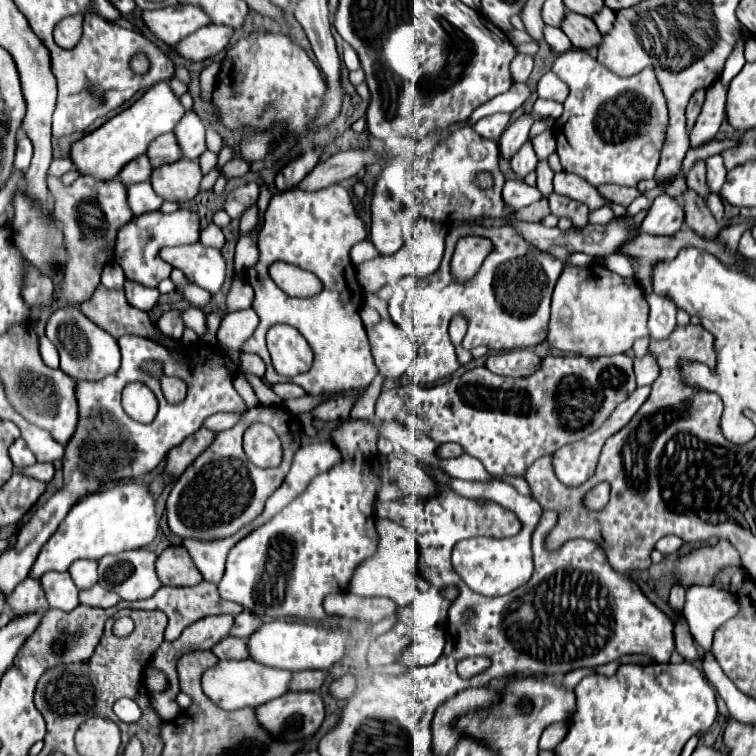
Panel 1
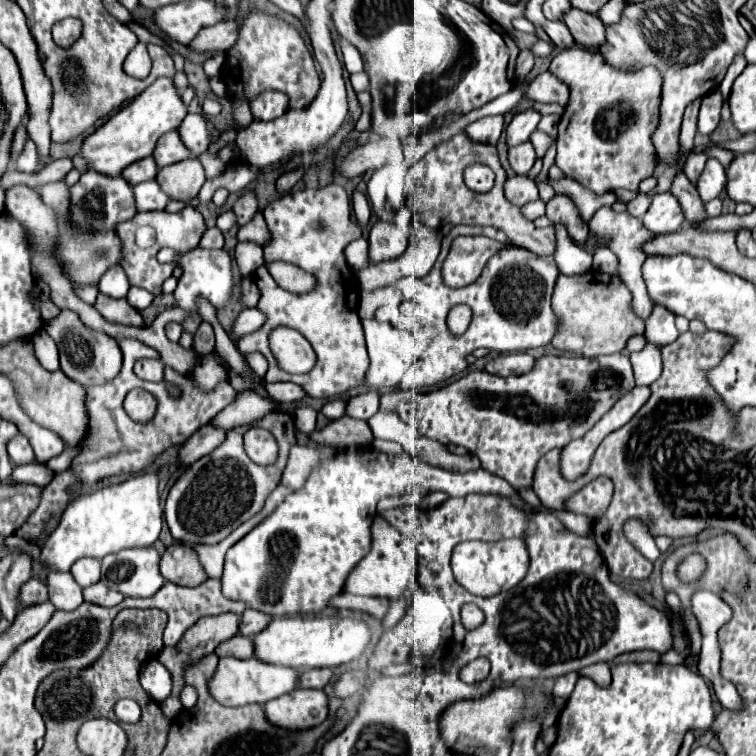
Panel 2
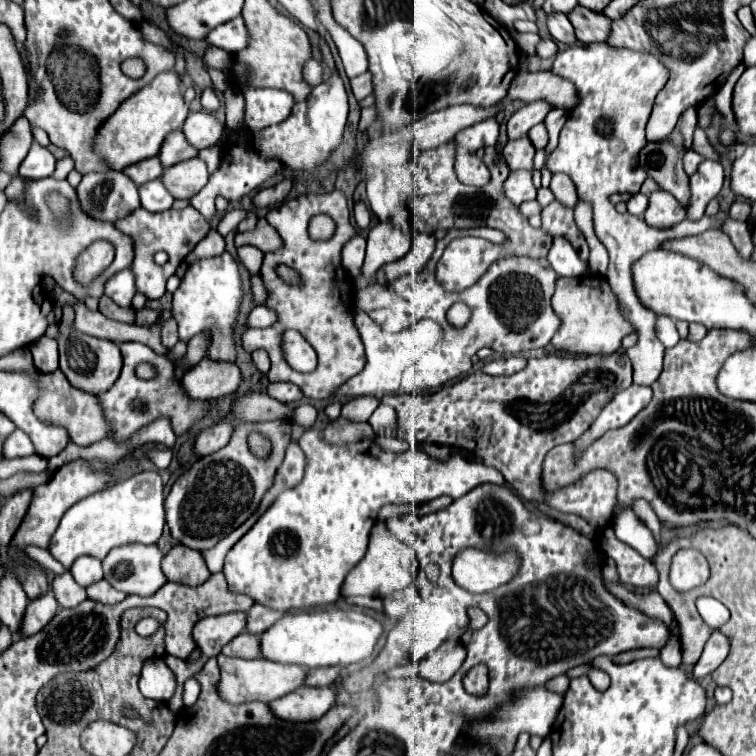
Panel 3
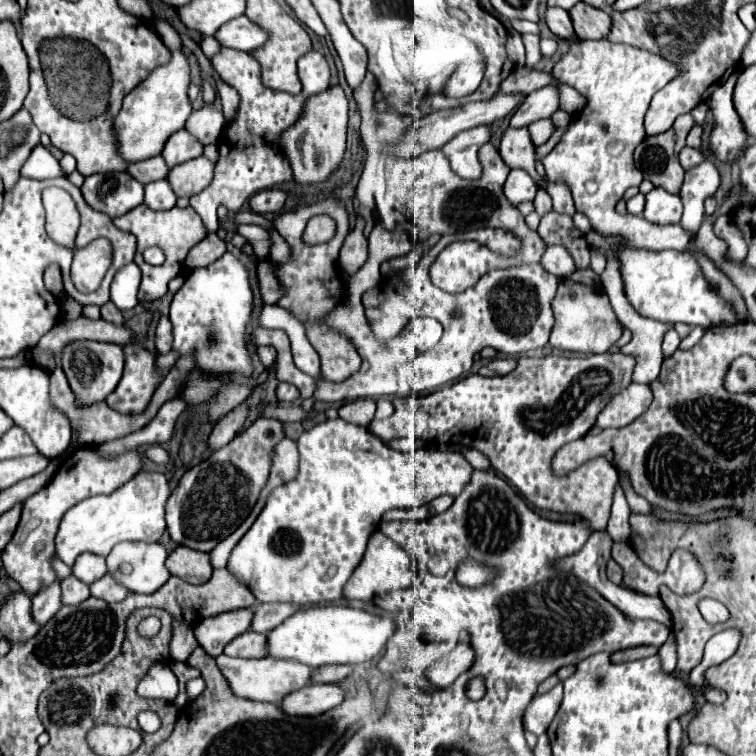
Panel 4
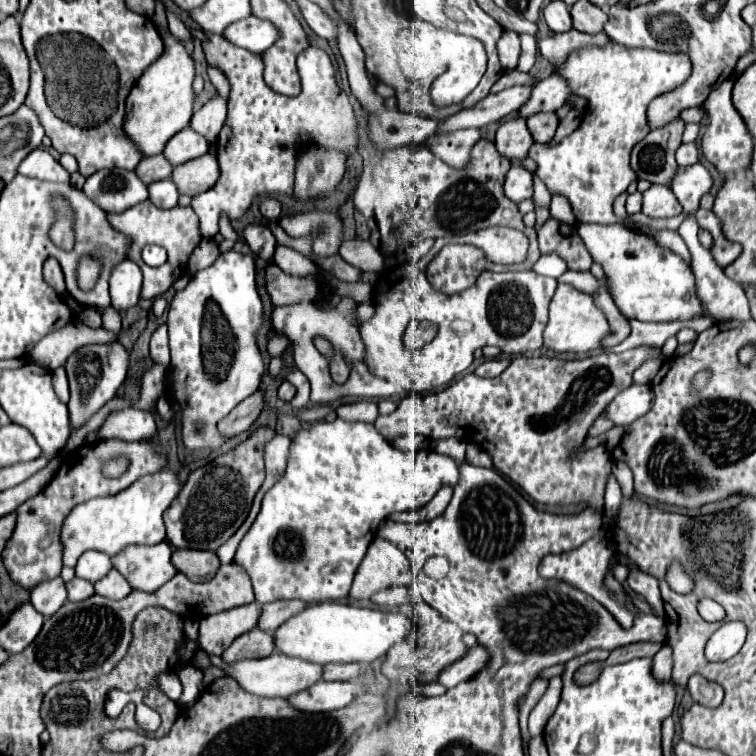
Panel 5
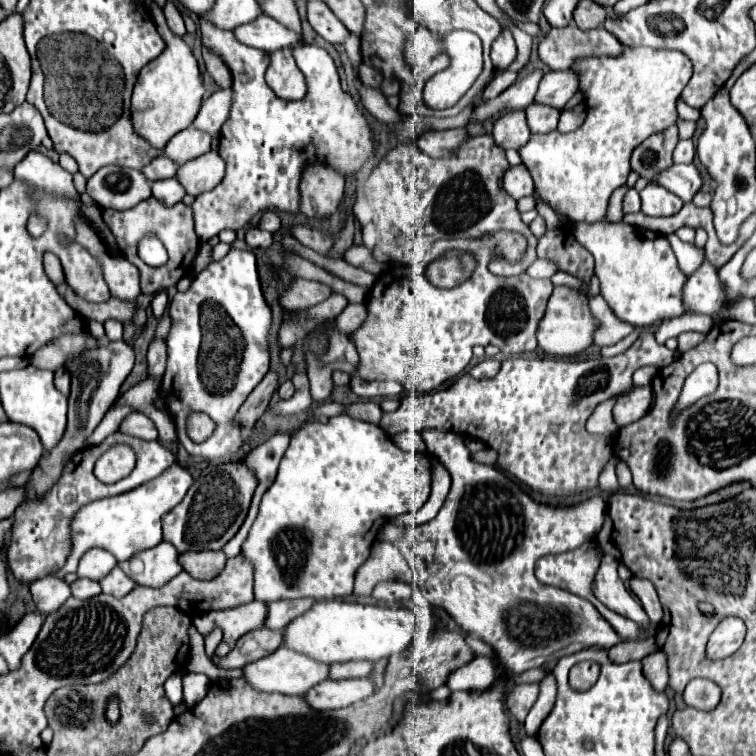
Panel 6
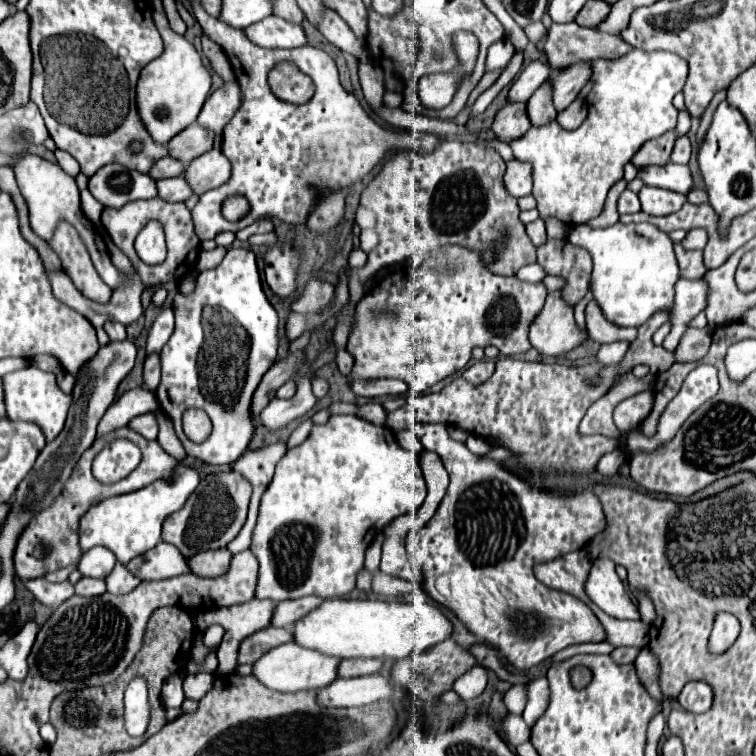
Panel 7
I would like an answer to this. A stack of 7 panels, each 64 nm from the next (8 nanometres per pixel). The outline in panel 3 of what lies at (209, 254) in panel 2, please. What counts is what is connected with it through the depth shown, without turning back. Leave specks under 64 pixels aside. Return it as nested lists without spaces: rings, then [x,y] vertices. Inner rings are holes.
[[[222,252],[220,256],[214,258],[202,258],[192,262],[178,290],[174,292],[174,304],[172,304],[172,312],[178,322],[180,340],[188,342],[194,334],[212,330],[212,344],[208,350],[208,358],[236,362],[232,330],[240,308],[240,298],[242,298],[242,282],[238,274],[238,262],[228,252]]]

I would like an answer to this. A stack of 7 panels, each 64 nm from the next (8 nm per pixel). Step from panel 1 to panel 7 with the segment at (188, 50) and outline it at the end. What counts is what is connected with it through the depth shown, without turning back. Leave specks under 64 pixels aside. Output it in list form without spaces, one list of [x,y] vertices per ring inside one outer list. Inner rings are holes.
[[[266,16],[264,20],[244,28],[244,34],[252,44],[262,48],[298,48],[306,44],[302,26],[280,20],[278,16]]]

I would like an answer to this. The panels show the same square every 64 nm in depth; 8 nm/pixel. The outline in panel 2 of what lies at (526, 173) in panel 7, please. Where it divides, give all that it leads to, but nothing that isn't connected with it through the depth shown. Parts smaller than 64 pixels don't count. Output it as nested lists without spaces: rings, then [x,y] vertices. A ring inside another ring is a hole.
[[[514,176],[514,178],[506,180],[504,196],[514,206],[524,206],[524,204],[528,204],[532,200],[538,200],[538,188],[528,176]]]

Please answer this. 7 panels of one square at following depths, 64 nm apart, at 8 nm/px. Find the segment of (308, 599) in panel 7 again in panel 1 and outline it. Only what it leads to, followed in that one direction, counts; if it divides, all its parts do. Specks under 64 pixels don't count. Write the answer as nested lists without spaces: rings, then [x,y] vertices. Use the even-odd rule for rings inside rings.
[[[242,612],[242,614],[238,614],[236,618],[234,618],[234,626],[232,626],[232,630],[230,630],[230,636],[236,636],[236,638],[248,638],[248,636],[252,636],[252,632],[256,632],[256,628],[260,626],[262,622],[260,622],[260,618],[258,616],[254,616],[254,614],[250,614],[250,612]]]

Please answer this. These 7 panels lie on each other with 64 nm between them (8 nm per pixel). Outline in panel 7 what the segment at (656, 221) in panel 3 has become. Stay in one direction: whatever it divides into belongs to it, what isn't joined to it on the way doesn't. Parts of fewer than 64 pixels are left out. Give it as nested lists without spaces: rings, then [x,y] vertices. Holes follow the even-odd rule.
[[[644,186],[638,192],[638,198],[642,202],[642,212],[652,214],[652,216],[674,214],[686,202],[686,196],[680,196],[664,188],[654,188],[654,186]]]

